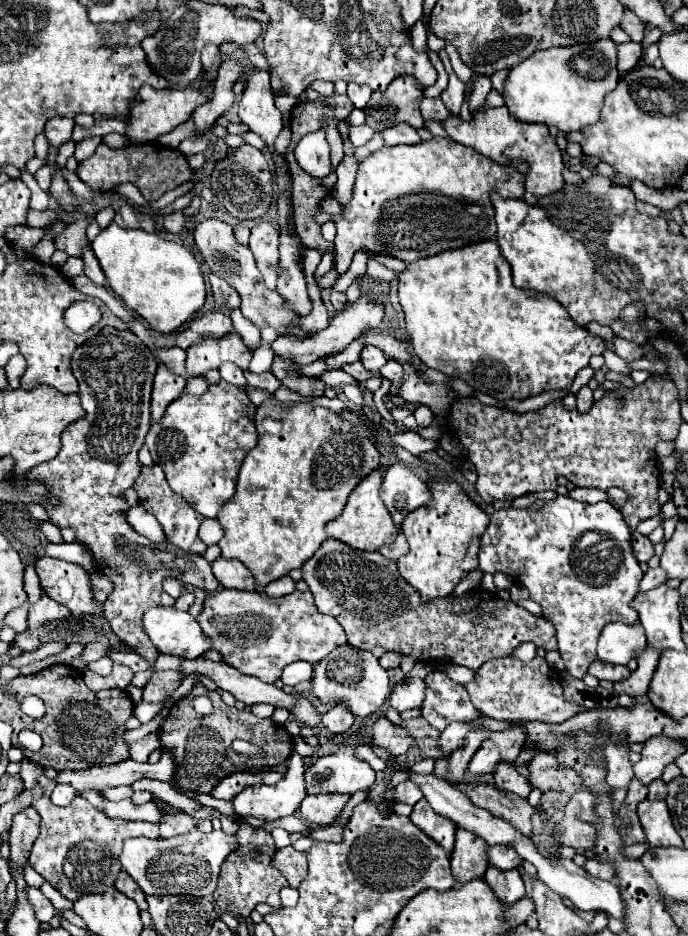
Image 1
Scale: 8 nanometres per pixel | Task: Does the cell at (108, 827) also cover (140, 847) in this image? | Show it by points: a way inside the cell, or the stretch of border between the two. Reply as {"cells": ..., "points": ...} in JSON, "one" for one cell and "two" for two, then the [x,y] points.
{"cells":"two","points":[[121,871],[119,855],[122,851],[124,840],[135,837],[148,837],[151,839],[158,839],[159,837]]}

